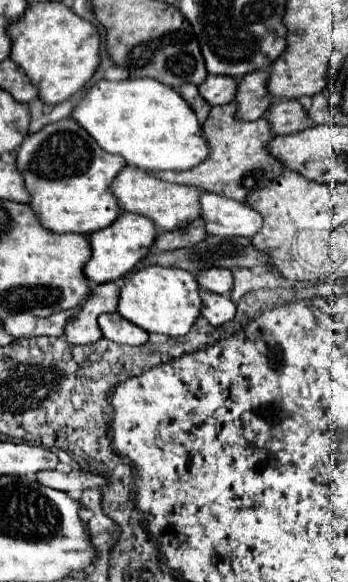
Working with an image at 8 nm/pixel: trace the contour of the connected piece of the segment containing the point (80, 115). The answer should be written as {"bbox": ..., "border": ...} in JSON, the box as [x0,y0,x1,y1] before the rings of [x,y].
{"bbox":[71,78,209,172],"border":[[[131,78],[121,82],[101,80],[89,88],[85,98],[73,110],[71,118],[77,120],[105,152],[119,154],[127,160],[127,164],[149,172],[189,170],[201,164],[205,160],[205,154],[209,154],[209,142],[205,142],[203,128],[195,116],[195,110],[183,100],[183,96],[175,88],[165,86],[163,82],[157,82],[153,78]]]}

